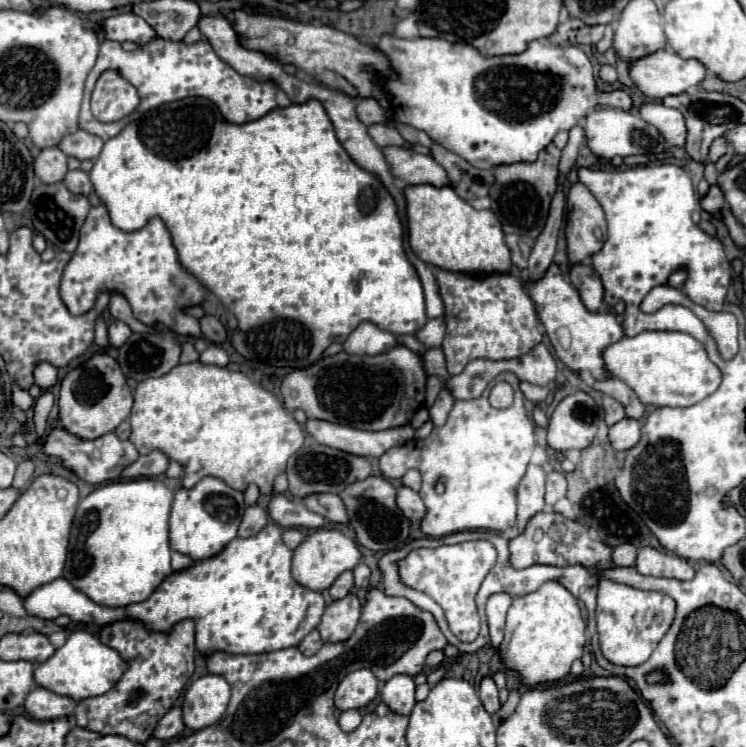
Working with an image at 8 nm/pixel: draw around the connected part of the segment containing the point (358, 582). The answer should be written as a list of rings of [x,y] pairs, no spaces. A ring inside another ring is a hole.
[[[359,563],[355,569],[353,569],[353,579],[355,579],[355,587],[369,587],[369,567],[365,563]]]

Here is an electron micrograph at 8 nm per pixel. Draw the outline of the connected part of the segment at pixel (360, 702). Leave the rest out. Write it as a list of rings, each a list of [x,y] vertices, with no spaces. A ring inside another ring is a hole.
[[[369,669],[351,671],[345,675],[345,679],[337,687],[335,707],[339,711],[365,707],[375,699],[377,687],[379,687],[379,681]]]

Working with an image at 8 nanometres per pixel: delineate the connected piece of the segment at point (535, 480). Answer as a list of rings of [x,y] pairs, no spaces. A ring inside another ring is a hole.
[[[529,465],[517,487],[517,529],[523,531],[527,521],[543,511],[545,501],[545,471],[539,465]]]

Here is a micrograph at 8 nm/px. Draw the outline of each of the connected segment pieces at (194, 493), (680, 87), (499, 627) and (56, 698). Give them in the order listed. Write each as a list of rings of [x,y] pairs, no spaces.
[[[217,477],[201,479],[193,489],[179,487],[171,507],[171,549],[189,555],[193,561],[217,555],[231,539],[237,537],[237,527],[245,513],[243,493],[231,489]]]
[[[671,49],[655,51],[653,55],[645,55],[645,59],[635,59],[629,63],[629,77],[641,89],[643,95],[651,99],[663,99],[667,95],[679,95],[691,87],[697,87],[705,77],[705,67],[695,59],[683,59]]]
[[[495,593],[487,601],[487,619],[489,619],[489,633],[491,633],[491,645],[499,647],[503,639],[503,627],[505,627],[505,615],[511,607],[511,597],[507,593]]]
[[[35,687],[25,699],[25,711],[37,721],[55,717],[69,717],[75,711],[75,701],[65,695],[57,695],[45,687]]]

